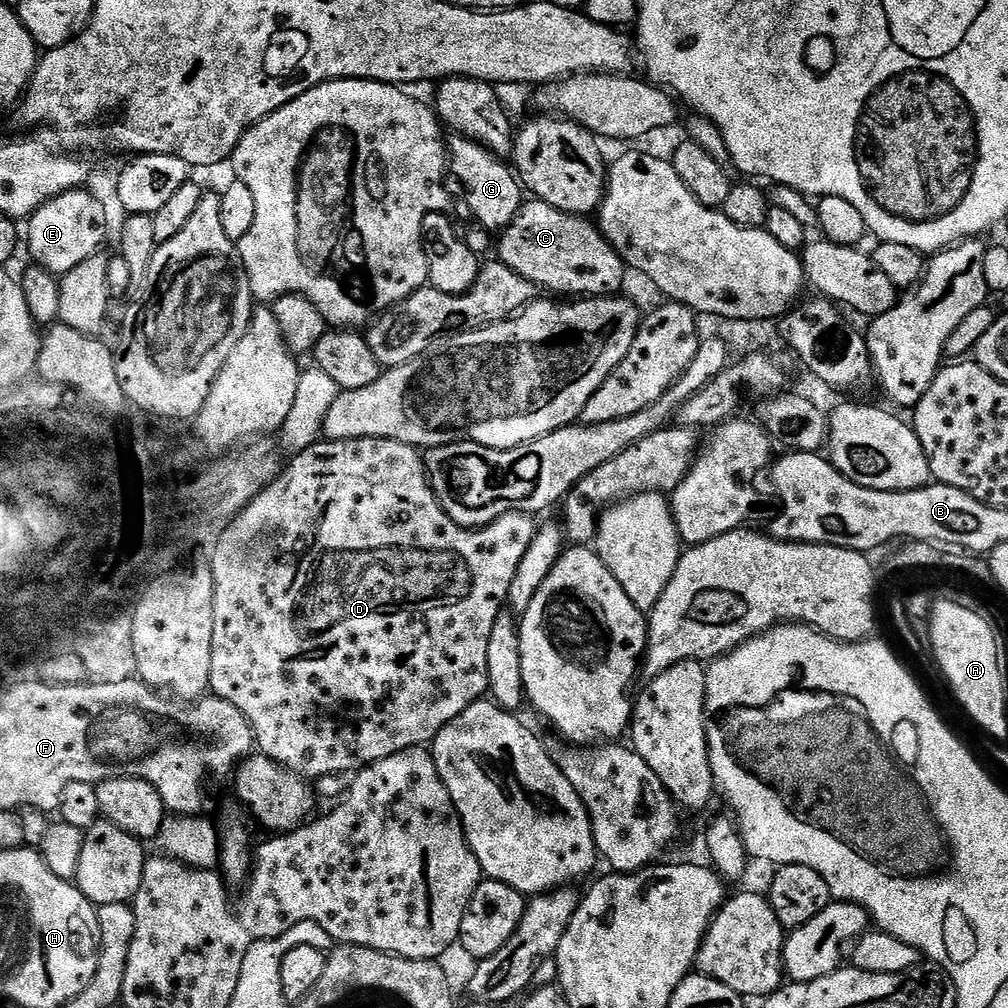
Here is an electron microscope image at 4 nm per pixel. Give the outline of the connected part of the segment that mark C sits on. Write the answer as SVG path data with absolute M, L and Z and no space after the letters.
M532 198L520 205L518 214L510 222L510 226L499 233L498 259L514 274L522 274L530 282L534 282L537 289L549 288L552 292L565 292L568 298L591 298L594 296L615 296L624 284L626 265L620 255L612 248L612 243L604 237L591 219L575 216L569 212L558 210L546 202Z

